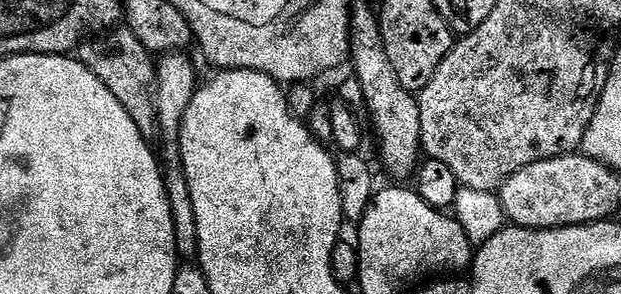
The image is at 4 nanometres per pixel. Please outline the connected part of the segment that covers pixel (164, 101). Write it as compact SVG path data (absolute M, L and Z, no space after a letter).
M185 52L167 53L156 61L156 104L158 107L158 127L161 140L166 140L166 161L164 176L166 178L166 194L170 200L172 223L176 235L176 247L183 258L193 258L198 252L198 236L196 235L196 211L192 211L192 195L188 191L186 176L178 155L178 132L184 119L184 111L188 111L188 103L192 103L192 95L198 90L200 78L194 70L192 62L186 58Z

